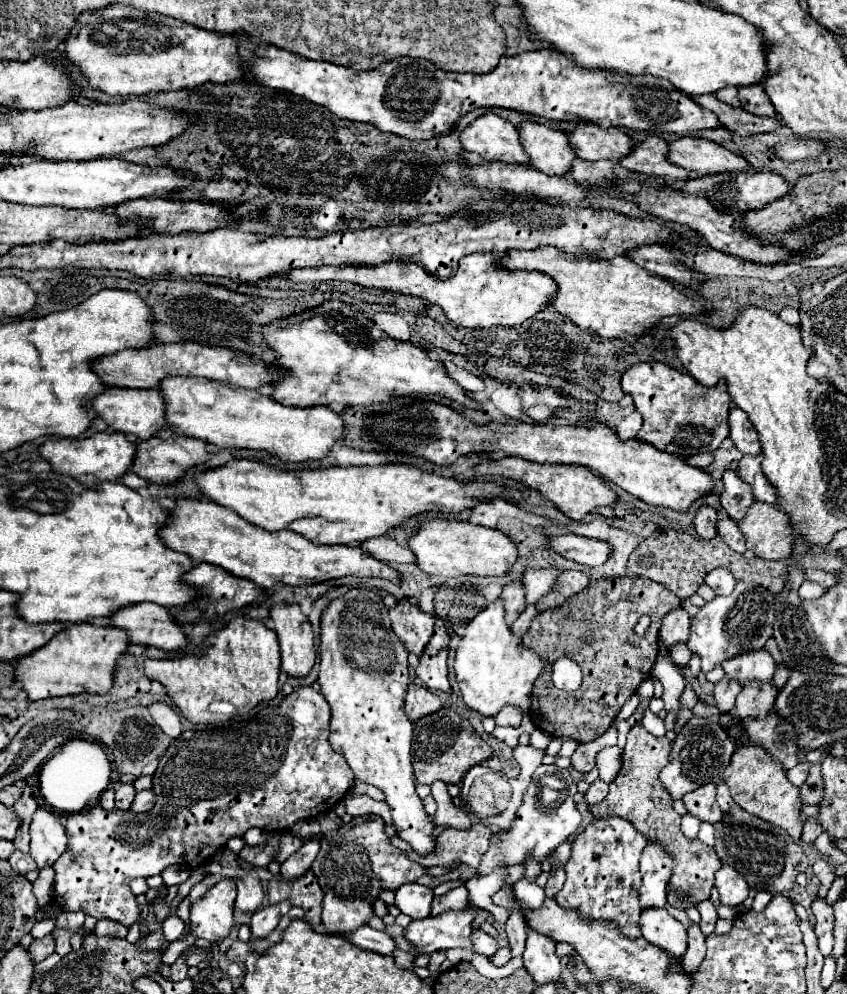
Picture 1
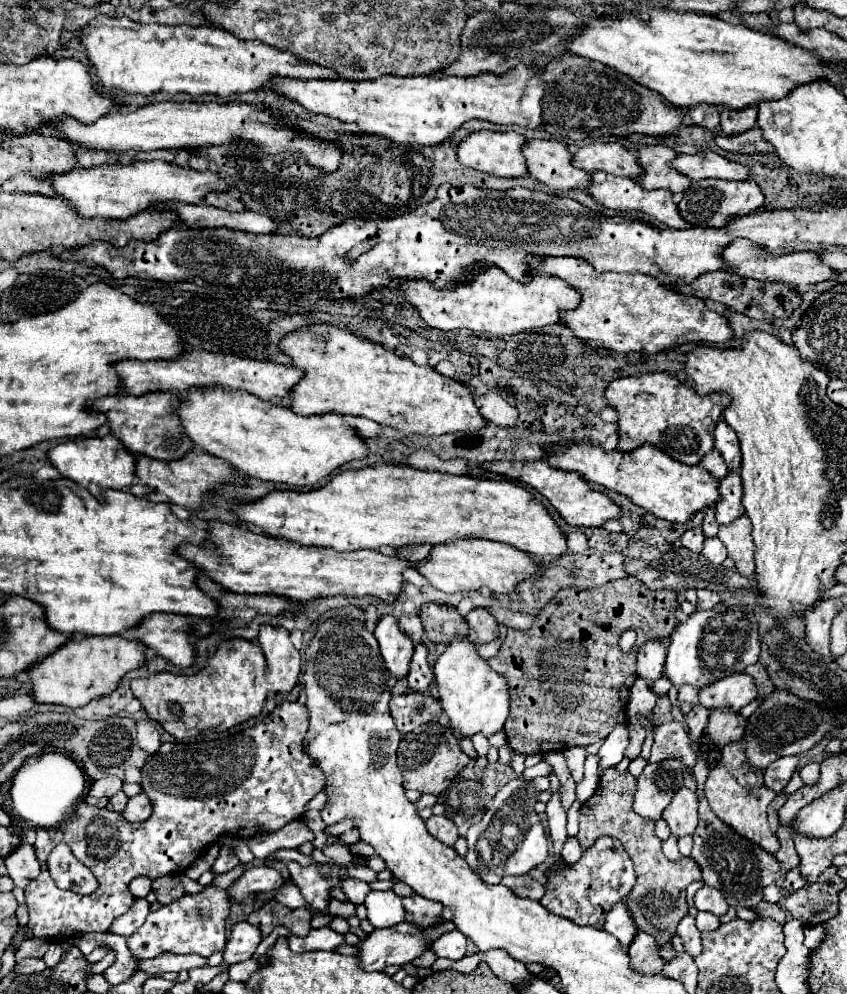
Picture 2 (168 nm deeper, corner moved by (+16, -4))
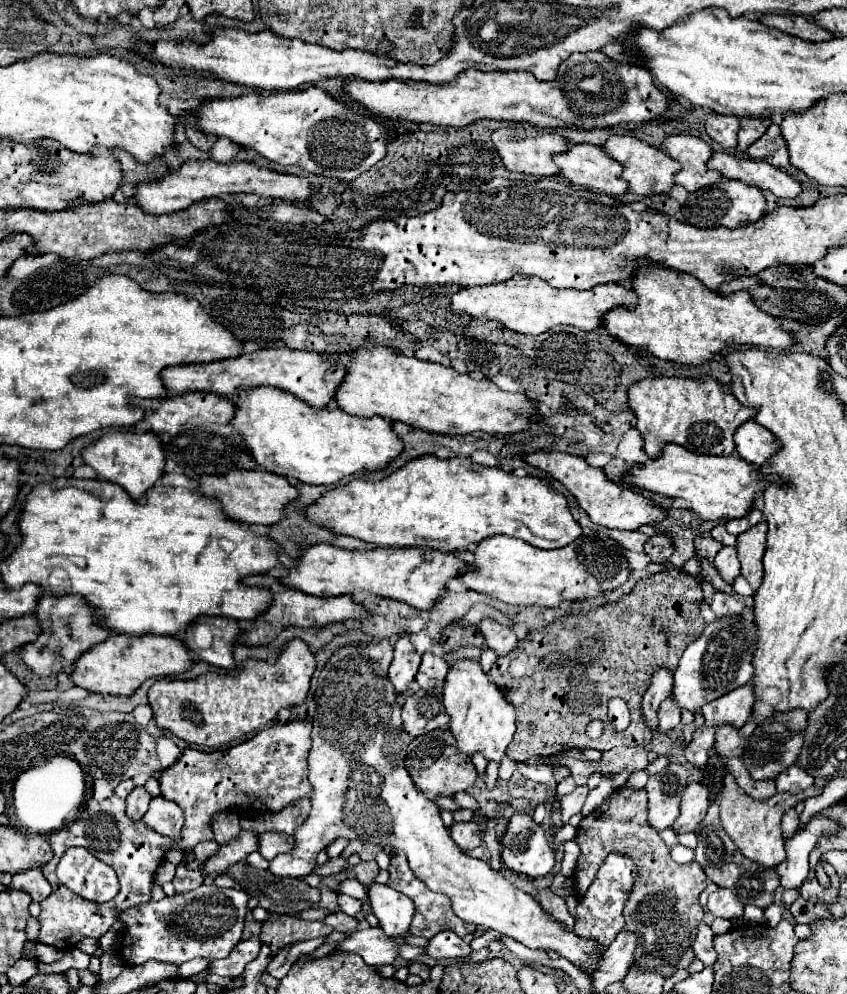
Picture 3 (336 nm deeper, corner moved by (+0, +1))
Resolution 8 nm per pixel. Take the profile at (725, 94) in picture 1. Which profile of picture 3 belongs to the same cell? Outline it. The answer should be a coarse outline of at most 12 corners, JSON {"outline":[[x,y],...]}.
{"outline":[[710,114],[706,132],[722,148],[738,144],[738,118]]}

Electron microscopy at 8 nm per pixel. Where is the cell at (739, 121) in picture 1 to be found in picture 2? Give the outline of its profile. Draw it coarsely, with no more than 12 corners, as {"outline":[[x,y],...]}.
{"outline":[[758,127],[740,135],[716,135],[716,145],[728,153],[772,155]]}

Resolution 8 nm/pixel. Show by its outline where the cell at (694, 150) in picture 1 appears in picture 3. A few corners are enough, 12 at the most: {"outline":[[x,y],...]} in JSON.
{"outline":[[712,152],[708,168],[770,190],[800,194],[788,172],[732,152]]}

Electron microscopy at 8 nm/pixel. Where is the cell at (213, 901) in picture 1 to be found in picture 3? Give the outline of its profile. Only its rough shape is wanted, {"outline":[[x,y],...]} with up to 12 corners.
{"outline":[[202,884],[120,914],[126,964],[226,958],[246,890]]}

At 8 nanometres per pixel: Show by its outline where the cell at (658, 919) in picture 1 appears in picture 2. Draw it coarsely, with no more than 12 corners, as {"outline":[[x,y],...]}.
{"outline":[[636,933],[630,967],[658,975],[664,967],[652,935]]}

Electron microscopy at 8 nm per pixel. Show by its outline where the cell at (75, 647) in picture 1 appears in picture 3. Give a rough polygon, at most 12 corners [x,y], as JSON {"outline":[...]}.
{"outline":[[112,634],[72,664],[88,692],[130,696],[146,678],[182,674],[176,636]]}

